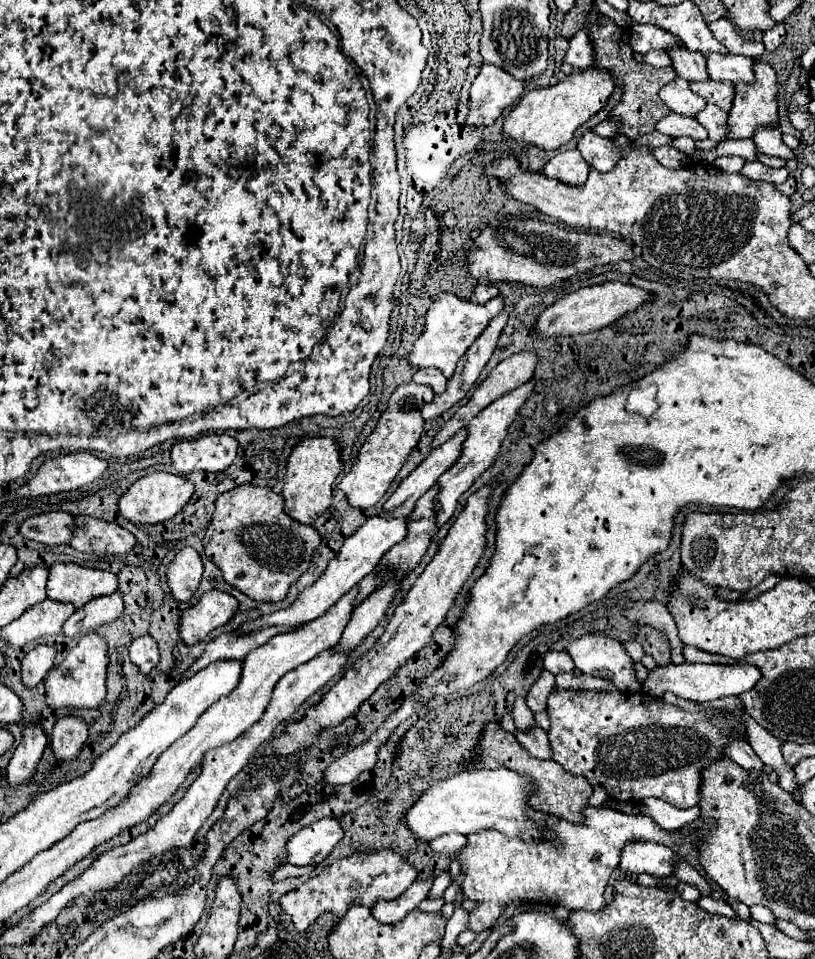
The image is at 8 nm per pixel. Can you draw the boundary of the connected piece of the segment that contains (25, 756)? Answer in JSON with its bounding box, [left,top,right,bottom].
[7,722,49,786]

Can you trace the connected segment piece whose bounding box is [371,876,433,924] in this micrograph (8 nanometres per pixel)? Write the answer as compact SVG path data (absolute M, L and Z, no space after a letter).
M433 876L429 880L415 880L415 884L411 884L411 888L407 888L407 892L403 892L397 900L377 900L371 906L371 914L375 916L375 920L383 924L399 922L411 910L415 910L421 900L427 898L431 884L433 884Z

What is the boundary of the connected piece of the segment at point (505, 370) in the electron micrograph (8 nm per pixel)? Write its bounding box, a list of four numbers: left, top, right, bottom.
[431,352,537,448]

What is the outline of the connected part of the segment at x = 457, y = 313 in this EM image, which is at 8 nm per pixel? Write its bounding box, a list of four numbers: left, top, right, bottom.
[409,292,505,378]

